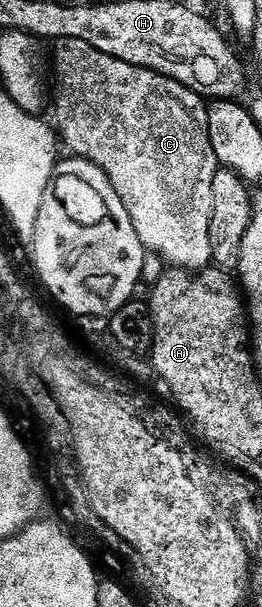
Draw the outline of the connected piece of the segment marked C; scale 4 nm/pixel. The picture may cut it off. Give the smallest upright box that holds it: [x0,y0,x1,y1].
[51,39,219,271]

